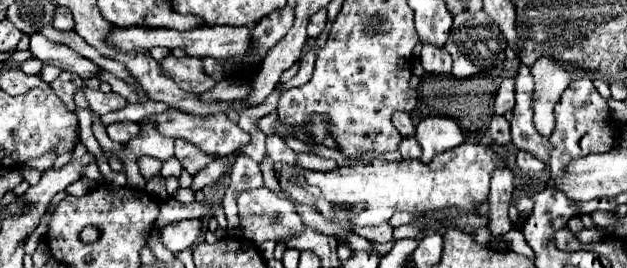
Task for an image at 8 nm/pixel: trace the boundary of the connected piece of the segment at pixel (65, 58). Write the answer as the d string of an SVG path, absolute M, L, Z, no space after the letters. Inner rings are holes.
M33 34L31 36L29 50L43 64L53 64L53 66L59 66L61 70L75 72L83 80L87 80L93 74L97 76L97 72L99 72L99 66L95 66L91 60L85 60L83 56L79 56L77 52L73 52L71 48L67 48L63 44L47 40L43 34Z

